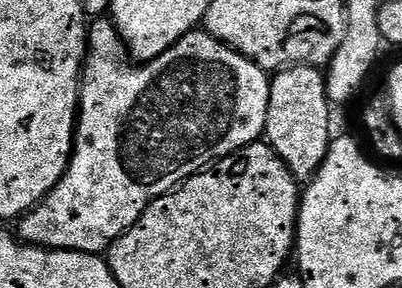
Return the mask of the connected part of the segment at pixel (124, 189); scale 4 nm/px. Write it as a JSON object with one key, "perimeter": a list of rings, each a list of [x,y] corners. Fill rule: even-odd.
{"perimeter":[[[111,18],[96,19],[93,23],[91,20],[88,27],[84,70],[80,77],[80,106],[76,117],[76,137],[72,141],[72,159],[68,163],[66,173],[58,181],[58,185],[54,185],[54,189],[47,199],[37,203],[31,211],[19,220],[20,231],[18,230],[18,235],[23,242],[33,247],[47,247],[53,251],[107,252],[108,248],[112,246],[112,242],[118,237],[122,237],[122,233],[130,230],[134,221],[138,221],[138,217],[142,217],[144,210],[155,199],[176,190],[185,179],[189,179],[198,171],[211,167],[216,160],[224,159],[235,151],[249,147],[251,143],[257,142],[265,134],[264,126],[266,125],[267,110],[270,104],[269,72],[262,70],[253,59],[248,59],[245,55],[237,53],[233,47],[219,43],[207,31],[197,29],[191,31],[189,35],[183,35],[173,47],[166,49],[166,53],[154,57],[148,63],[133,66],[129,59],[130,57],[119,39]]]}

